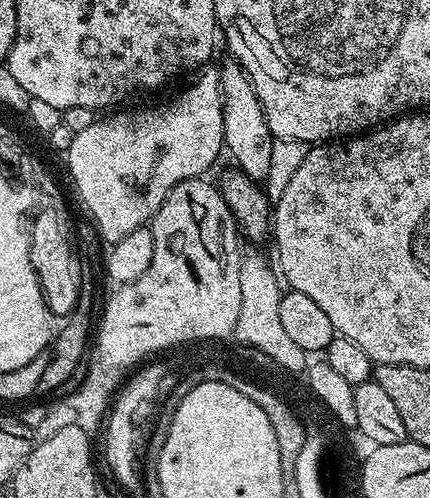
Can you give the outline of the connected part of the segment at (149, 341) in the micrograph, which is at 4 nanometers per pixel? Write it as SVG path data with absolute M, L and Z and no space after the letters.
M190 177L178 183L167 192L167 198L161 203L161 207L155 212L154 217L149 222L149 228L153 235L153 263L149 263L149 269L136 281L131 281L127 285L118 286L115 294L107 301L107 306L102 306L101 316L97 321L97 336L102 340L102 358L105 364L116 369L118 365L127 363L130 367L138 366L142 361L143 353L149 349L156 349L160 345L169 345L172 342L180 341L180 338L197 338L199 343L206 343L210 337L231 337L235 332L237 315L241 315L241 248L239 249L240 234L237 232L235 216L229 211L225 203L222 192L215 189L203 177Z

